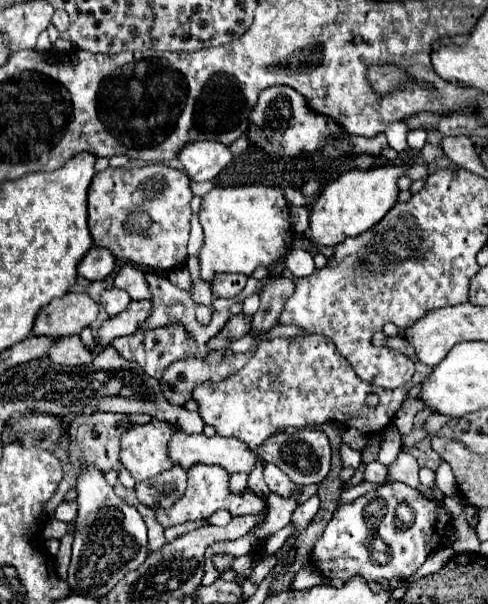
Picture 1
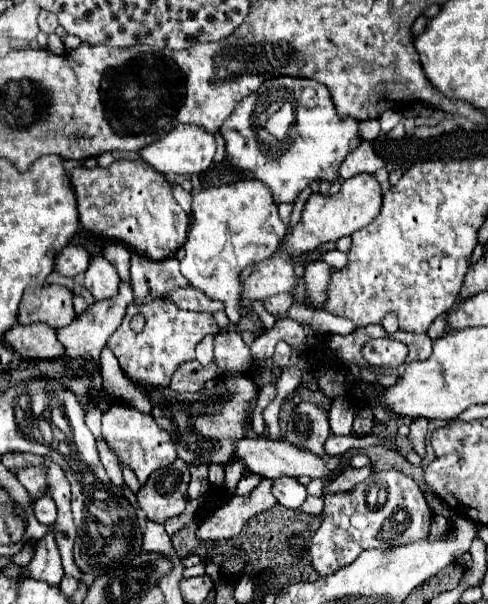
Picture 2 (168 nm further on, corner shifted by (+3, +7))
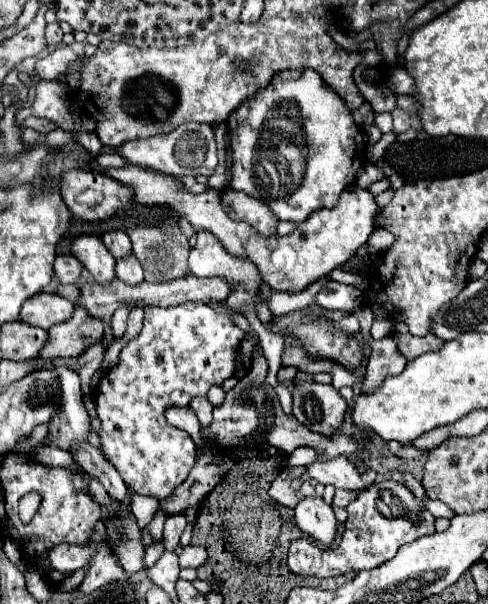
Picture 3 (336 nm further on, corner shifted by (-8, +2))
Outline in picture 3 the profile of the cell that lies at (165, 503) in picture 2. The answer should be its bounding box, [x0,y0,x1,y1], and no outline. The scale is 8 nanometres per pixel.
[164,515,186,551]

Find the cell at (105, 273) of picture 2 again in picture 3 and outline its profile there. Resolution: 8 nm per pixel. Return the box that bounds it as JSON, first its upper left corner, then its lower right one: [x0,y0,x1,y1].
[72,235,116,283]

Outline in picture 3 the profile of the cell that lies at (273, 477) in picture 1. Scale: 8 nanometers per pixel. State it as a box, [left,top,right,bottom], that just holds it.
[294,497,338,547]

